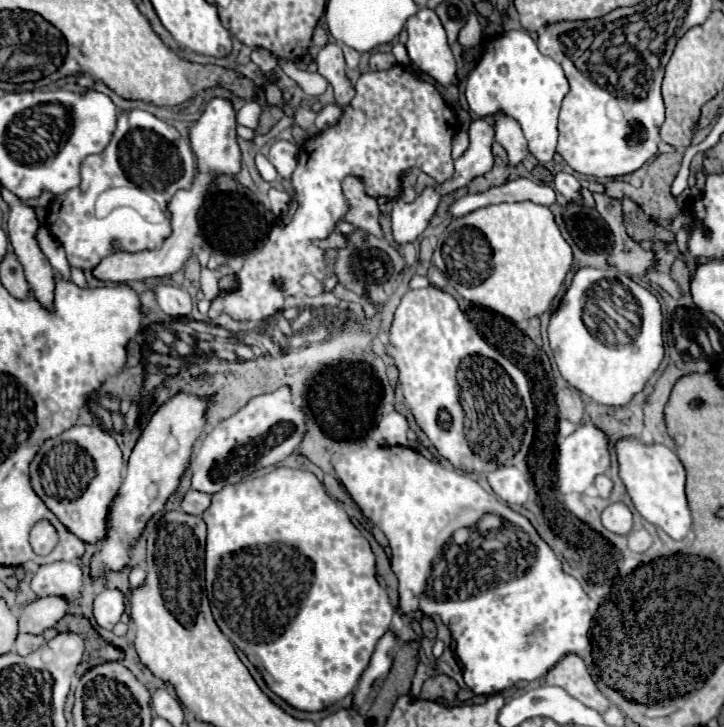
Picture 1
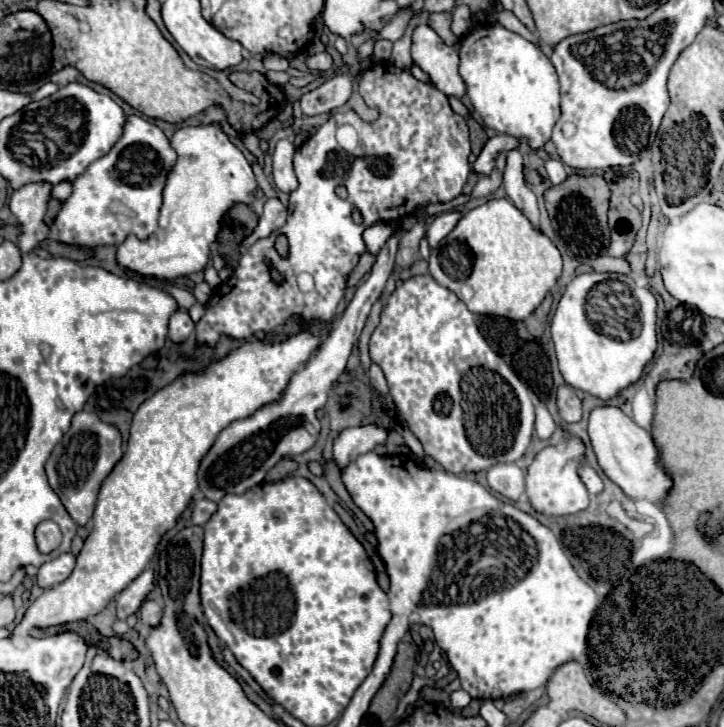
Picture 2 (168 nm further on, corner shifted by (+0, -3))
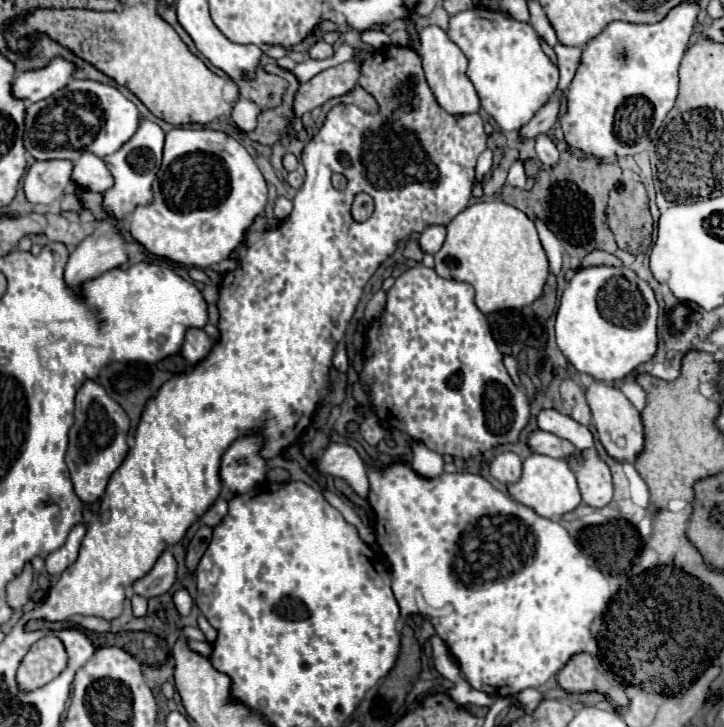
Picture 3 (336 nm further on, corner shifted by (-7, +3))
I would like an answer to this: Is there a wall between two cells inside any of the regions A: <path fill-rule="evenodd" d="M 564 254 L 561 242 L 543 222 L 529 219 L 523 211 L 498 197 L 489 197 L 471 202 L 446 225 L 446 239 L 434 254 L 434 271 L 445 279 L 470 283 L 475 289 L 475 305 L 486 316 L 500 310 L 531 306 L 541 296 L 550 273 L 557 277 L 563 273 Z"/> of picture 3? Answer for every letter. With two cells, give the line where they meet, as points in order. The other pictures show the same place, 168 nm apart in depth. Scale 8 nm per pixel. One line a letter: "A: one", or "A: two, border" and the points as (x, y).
A: two, border (536, 221), (535, 228), (538, 239), (546, 256), (550, 272)

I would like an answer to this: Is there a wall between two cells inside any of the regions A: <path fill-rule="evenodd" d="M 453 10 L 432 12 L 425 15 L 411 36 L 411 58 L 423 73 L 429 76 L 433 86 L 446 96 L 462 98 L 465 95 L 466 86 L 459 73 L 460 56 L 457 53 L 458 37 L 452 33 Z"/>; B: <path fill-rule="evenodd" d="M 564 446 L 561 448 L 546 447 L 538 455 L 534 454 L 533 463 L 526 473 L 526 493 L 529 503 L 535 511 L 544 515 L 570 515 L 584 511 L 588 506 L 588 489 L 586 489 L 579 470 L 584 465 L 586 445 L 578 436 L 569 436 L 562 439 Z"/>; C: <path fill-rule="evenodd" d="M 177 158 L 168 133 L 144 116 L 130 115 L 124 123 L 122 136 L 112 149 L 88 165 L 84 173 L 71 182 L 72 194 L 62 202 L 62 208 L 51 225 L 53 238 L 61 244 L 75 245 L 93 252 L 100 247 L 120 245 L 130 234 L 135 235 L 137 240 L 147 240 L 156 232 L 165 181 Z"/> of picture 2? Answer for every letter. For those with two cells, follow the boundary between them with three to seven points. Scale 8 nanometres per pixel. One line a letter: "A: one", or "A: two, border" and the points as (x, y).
A: two, border (426, 20), (427, 24), (448, 45), (456, 46)
B: one
C: one

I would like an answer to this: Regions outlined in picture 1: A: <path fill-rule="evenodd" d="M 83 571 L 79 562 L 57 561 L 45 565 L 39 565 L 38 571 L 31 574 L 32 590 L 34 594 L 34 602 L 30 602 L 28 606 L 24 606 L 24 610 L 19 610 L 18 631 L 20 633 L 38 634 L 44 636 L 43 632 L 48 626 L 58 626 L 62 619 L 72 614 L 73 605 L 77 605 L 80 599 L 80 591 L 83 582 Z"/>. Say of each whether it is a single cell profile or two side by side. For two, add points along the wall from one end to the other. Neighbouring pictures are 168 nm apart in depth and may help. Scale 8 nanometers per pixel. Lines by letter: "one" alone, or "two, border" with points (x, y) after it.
A: two, border (36, 597), (46, 594), (63, 595), (72, 605)

